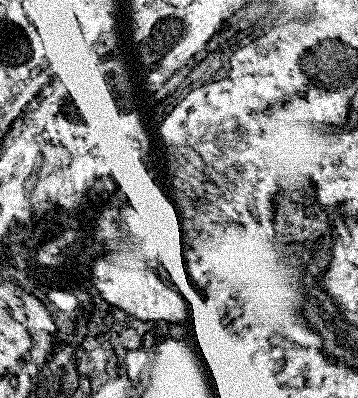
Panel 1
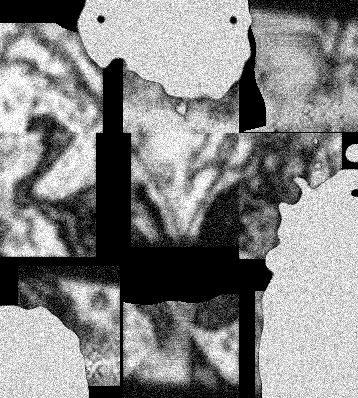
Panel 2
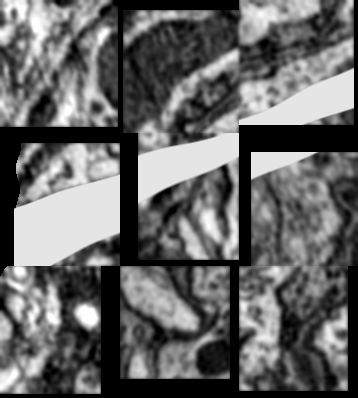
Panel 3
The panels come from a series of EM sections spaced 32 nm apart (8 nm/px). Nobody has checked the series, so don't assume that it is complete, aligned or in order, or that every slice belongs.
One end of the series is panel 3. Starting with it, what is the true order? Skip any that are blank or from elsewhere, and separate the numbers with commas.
3, 1, 2

